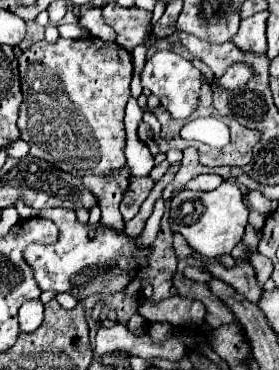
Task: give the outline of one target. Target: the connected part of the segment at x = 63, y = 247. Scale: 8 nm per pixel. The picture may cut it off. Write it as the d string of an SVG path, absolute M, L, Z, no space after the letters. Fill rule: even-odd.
M43 208L39 210L39 216L53 220L53 224L59 228L59 238L55 244L51 246L31 244L25 250L25 260L33 266L33 272L41 290L67 292L75 296L79 302L83 302L93 294L123 292L129 284L135 284L135 282L139 282L143 288L147 286L147 278L143 278L141 272L147 268L147 258L153 246L139 248L137 246L139 236L131 238L125 234L125 230L107 228L103 222L99 222L95 236L91 238L89 234L91 224L79 222L75 212L71 212L69 208Z

